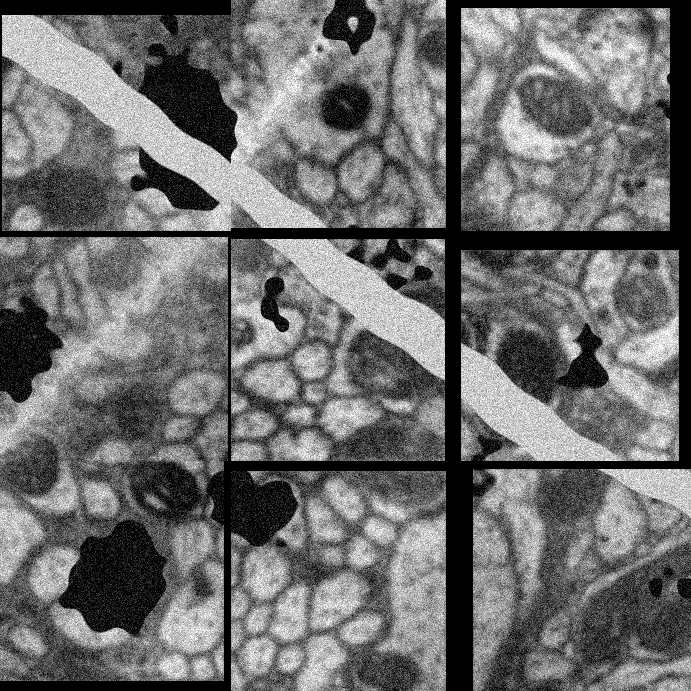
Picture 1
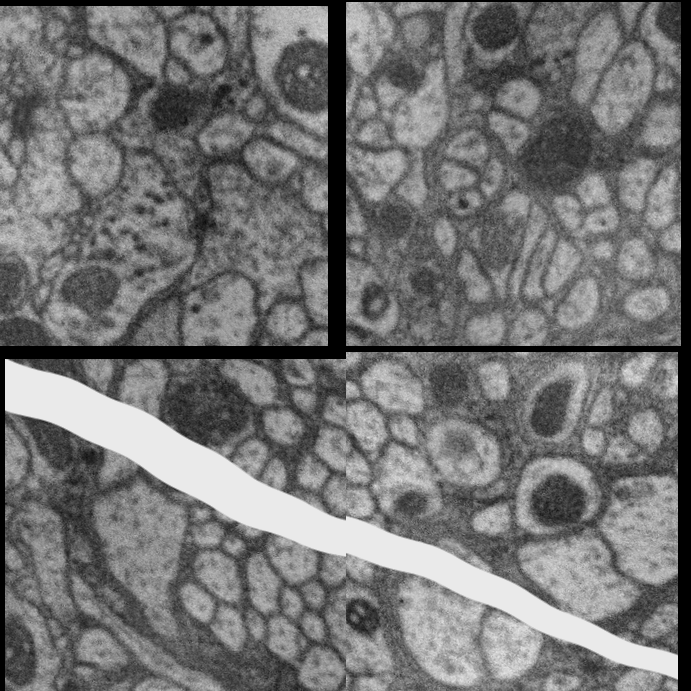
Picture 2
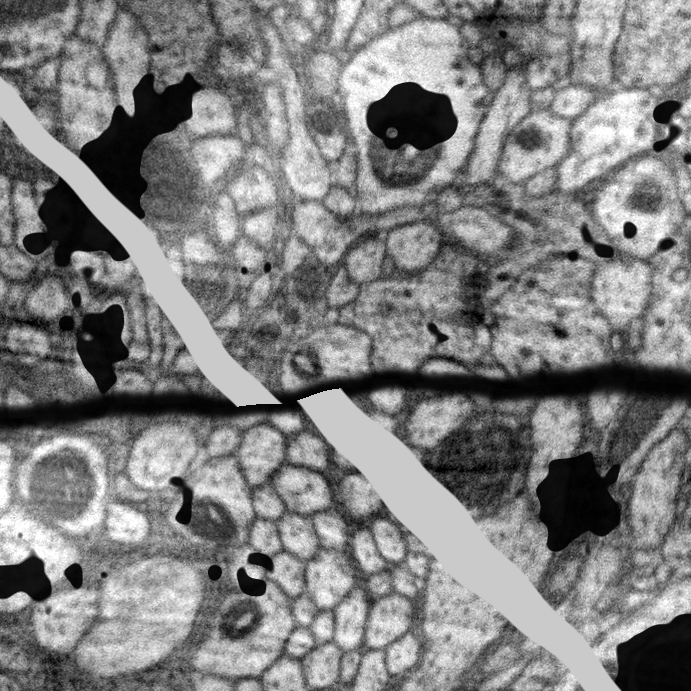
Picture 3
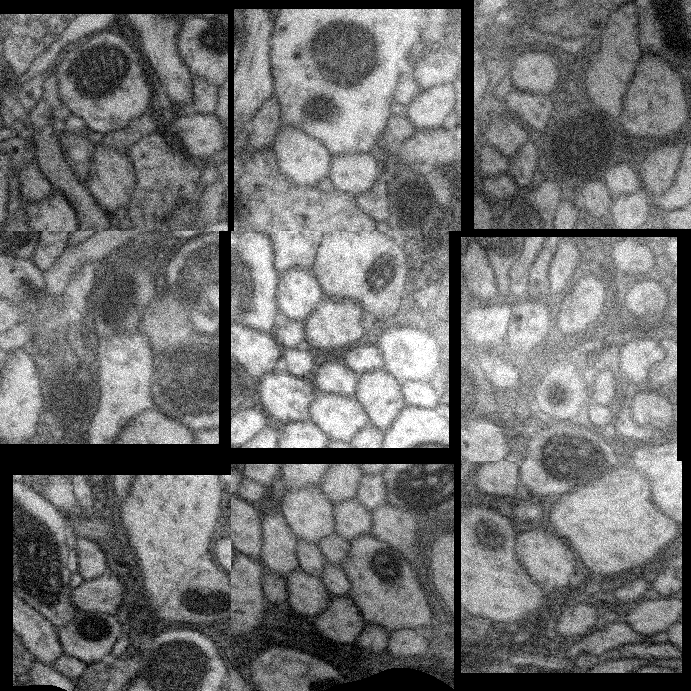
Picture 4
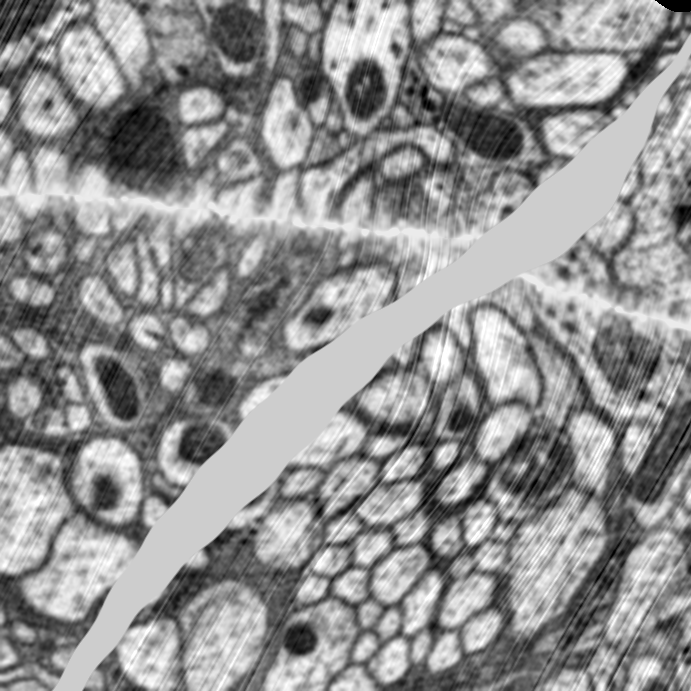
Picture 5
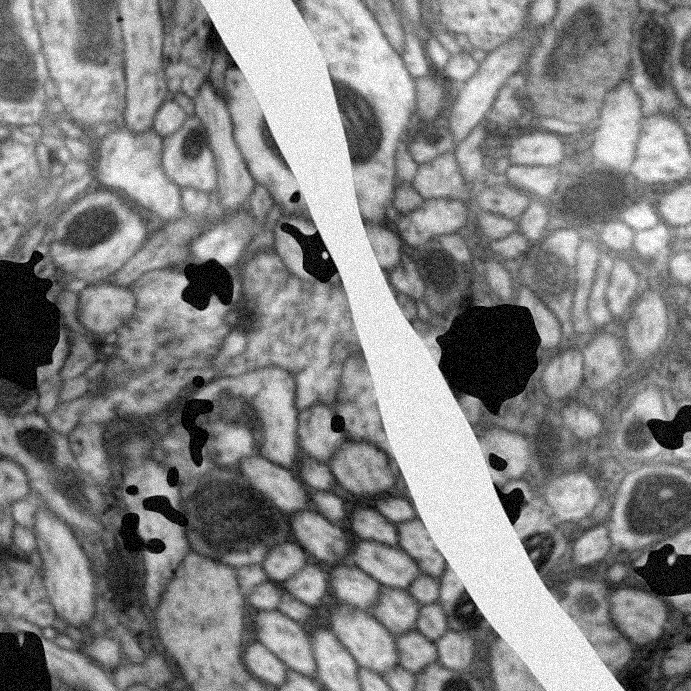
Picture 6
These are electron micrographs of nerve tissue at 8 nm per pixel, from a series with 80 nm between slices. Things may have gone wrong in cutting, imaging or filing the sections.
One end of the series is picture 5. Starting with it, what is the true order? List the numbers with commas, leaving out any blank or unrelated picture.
5, 2, 3, 6, 4, 1

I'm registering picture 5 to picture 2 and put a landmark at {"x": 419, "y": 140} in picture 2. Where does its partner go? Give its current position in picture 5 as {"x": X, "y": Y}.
{"x": 285, "y": 161}

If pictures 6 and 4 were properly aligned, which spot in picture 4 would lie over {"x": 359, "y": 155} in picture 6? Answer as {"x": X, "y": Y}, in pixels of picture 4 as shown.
{"x": 348, "y": 84}

